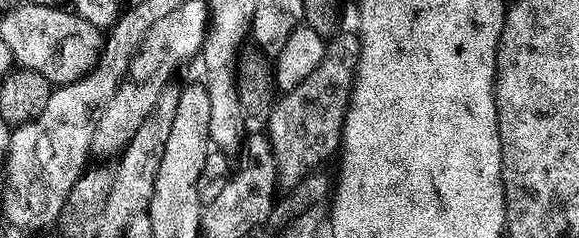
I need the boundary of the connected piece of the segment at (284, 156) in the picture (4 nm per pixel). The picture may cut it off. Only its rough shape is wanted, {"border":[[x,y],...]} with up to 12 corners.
{"border":[[353,43],[278,96],[265,120],[280,188],[334,156]]}

